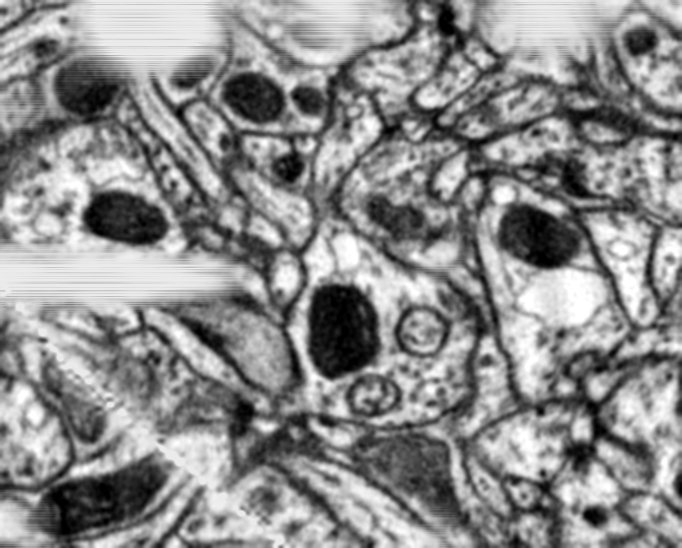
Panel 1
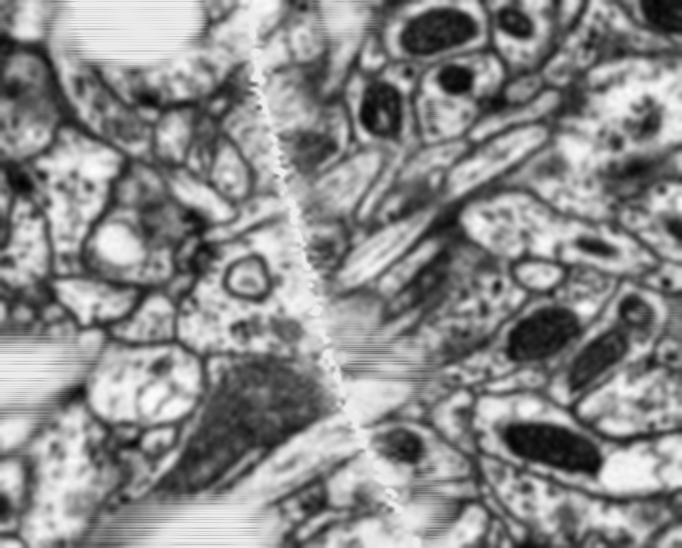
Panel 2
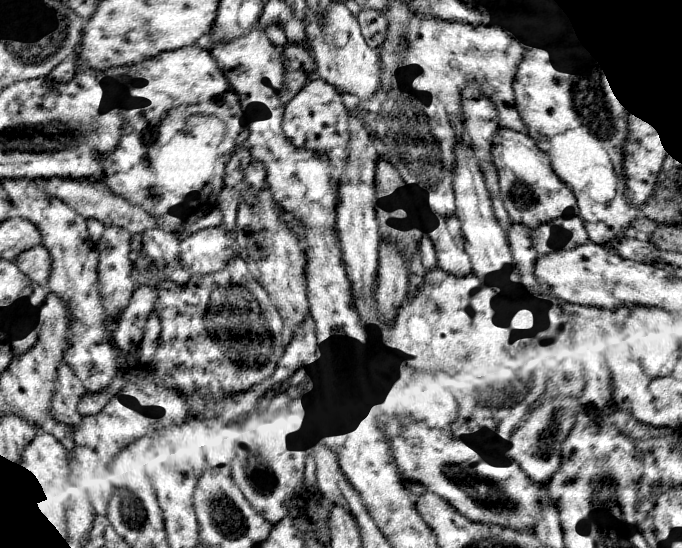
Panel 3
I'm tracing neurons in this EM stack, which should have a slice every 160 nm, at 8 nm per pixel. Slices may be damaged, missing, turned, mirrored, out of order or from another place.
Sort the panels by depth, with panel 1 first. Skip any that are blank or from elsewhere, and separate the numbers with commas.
1, 2, 3

